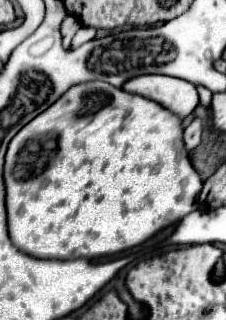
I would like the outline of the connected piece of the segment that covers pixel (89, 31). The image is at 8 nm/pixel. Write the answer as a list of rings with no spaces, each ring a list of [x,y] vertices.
[[[82,26],[72,39],[72,48],[79,47],[80,45],[94,39],[96,37],[97,29],[88,26]]]

